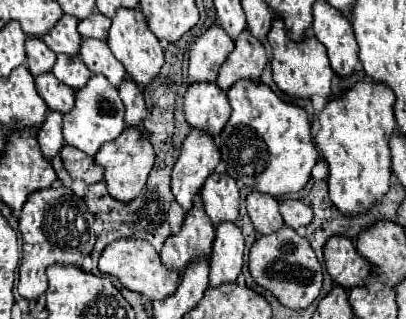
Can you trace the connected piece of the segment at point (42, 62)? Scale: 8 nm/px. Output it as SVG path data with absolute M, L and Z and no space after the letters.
M27 39L25 45L27 45L25 65L33 77L53 69L55 55L53 55L53 51L49 51L49 47L45 47L45 43L41 39Z

